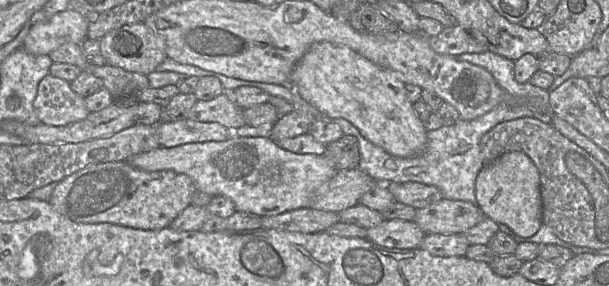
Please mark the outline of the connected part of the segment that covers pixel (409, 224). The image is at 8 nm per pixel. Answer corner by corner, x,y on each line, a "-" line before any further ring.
385,220
367,229
366,239
389,249
418,248
427,234
413,221

